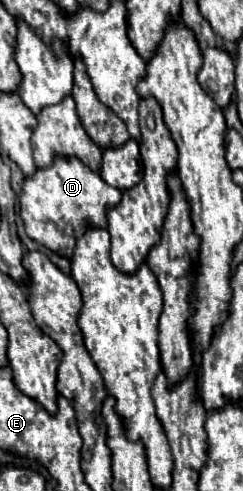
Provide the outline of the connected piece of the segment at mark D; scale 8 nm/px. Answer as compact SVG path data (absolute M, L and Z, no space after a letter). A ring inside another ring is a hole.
M54 159L54 163L48 169L36 169L32 177L28 177L22 185L20 195L20 217L26 225L26 233L30 239L40 243L42 247L48 247L50 251L72 257L76 239L66 237L56 229L56 223L60 219L66 219L74 223L78 233L86 233L90 227L106 227L106 213L118 205L122 193L116 187L110 187L102 177L94 171L90 171L82 161L78 159Z

